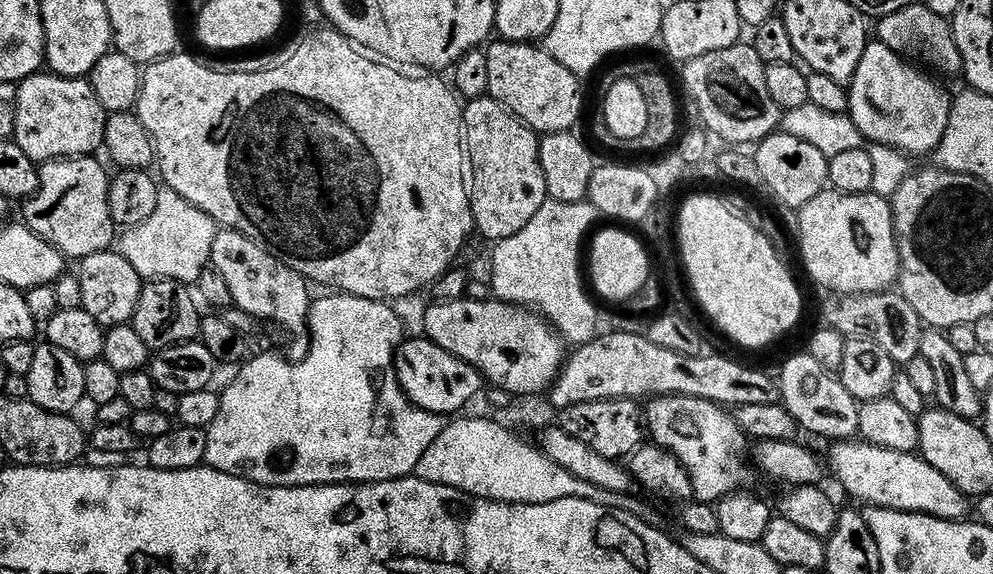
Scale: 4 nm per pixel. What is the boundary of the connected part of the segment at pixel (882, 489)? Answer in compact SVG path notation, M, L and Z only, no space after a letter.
M852 440L833 443L828 452L828 460L836 471L844 488L865 506L876 504L896 504L898 511L904 508L919 508L921 512L936 516L939 520L967 521L973 501L966 497L948 480L943 471L932 462L919 455L893 452L876 444Z

